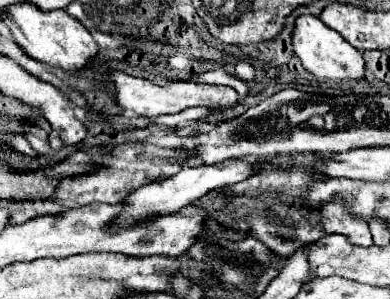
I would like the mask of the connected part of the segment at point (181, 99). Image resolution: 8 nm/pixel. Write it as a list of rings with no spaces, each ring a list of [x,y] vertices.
[[[116,71],[116,73],[108,75],[108,81],[118,91],[116,99],[122,107],[122,111],[130,113],[130,115],[156,117],[156,115],[166,115],[166,113],[180,113],[188,107],[208,107],[210,111],[216,111],[216,109],[236,107],[240,103],[238,93],[232,87],[224,87],[224,85],[208,85],[208,83],[192,83],[192,81],[156,85],[156,83],[146,81],[146,79],[138,79],[138,77],[132,77],[128,73],[122,73],[122,71]]]

